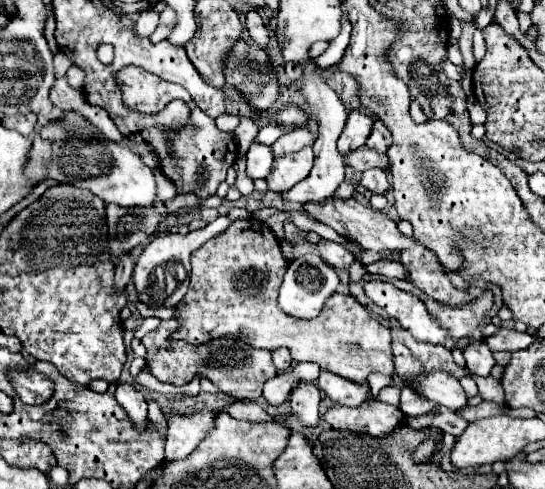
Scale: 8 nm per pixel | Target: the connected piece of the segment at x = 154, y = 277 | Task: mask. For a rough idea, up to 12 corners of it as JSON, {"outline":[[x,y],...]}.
{"outline":[[218,217],[188,235],[146,245],[134,265],[138,299],[176,307],[188,291],[190,253],[230,225]]}

